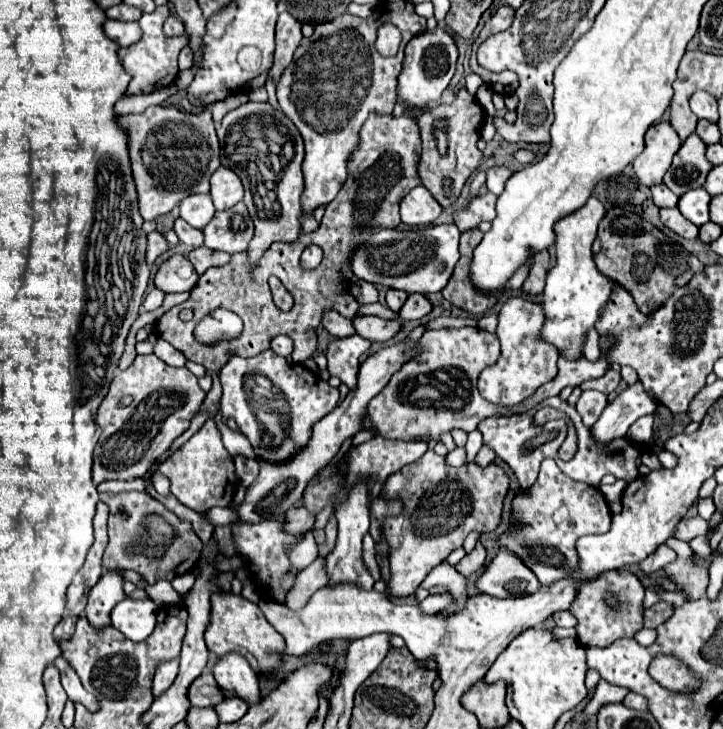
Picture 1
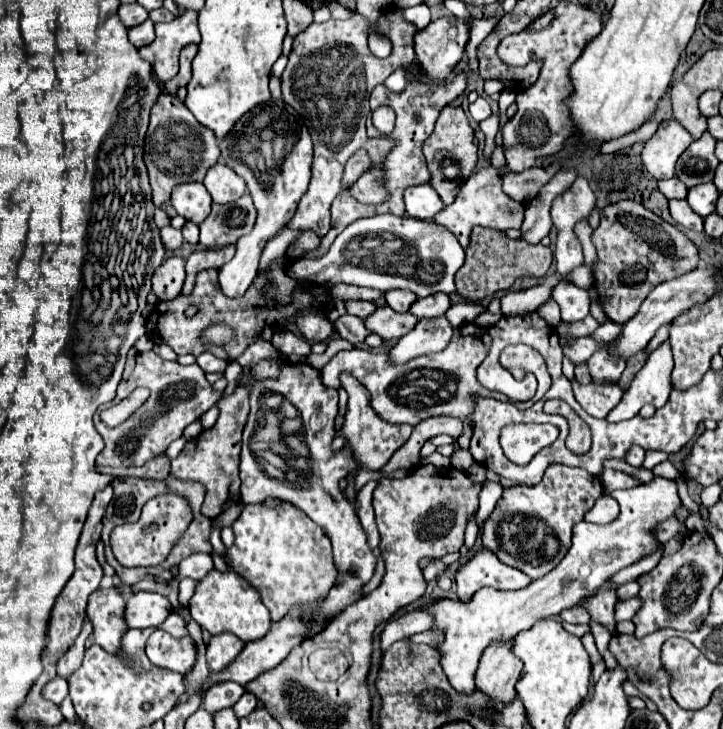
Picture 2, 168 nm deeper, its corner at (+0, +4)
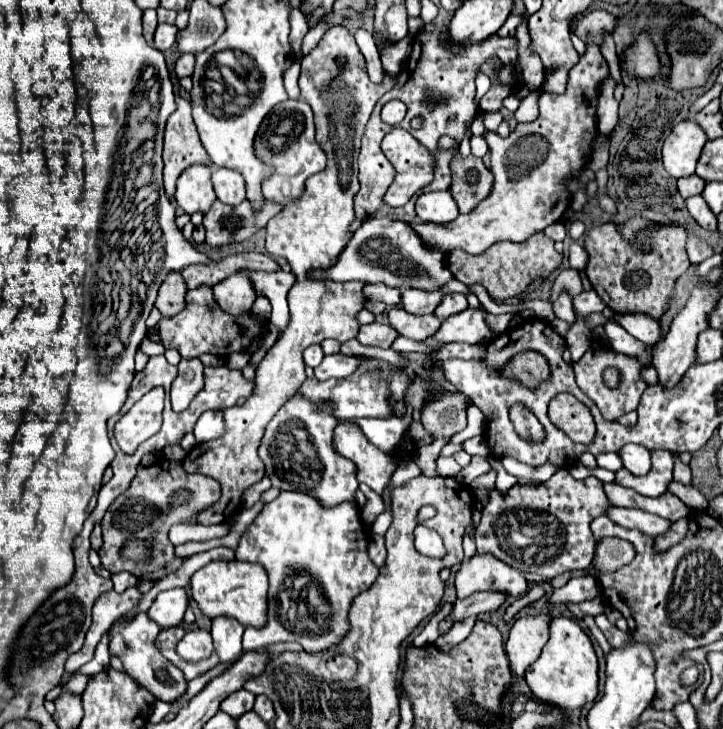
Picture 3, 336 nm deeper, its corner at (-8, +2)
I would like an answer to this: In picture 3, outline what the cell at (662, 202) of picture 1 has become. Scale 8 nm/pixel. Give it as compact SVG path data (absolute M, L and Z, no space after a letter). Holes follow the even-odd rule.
M691 175L691 177L685 177L685 179L677 181L677 189L679 189L683 199L689 199L693 195L701 195L703 187L705 187L705 181L699 179L697 175Z

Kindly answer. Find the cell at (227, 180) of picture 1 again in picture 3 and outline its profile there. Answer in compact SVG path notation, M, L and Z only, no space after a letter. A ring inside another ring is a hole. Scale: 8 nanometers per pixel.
M215 169L213 171L213 187L217 199L227 205L239 205L245 199L245 181L233 169Z

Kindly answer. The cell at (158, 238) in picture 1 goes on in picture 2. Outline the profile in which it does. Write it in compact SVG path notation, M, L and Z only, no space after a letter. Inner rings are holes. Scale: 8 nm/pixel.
M171 225L161 229L161 239L163 239L163 243L165 243L165 247L167 247L169 251L181 247L181 243L183 243L183 235L181 235L181 231L179 231L179 229L173 229Z

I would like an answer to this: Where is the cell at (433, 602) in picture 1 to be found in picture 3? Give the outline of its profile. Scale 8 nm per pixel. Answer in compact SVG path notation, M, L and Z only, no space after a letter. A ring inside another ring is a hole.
M473 555L461 563L455 575L457 597L465 599L475 592L505 593L509 597L521 597L529 589L529 581L521 571L499 563L495 555Z

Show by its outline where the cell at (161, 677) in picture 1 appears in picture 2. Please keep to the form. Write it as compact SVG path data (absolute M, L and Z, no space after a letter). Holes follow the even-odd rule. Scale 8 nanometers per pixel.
M157 629L147 641L147 657L151 663L177 673L189 673L195 665L195 641L187 637L171 637L169 633Z

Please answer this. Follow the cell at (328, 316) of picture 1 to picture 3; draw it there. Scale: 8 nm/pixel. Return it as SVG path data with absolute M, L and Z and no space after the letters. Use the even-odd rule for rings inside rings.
M369 323L369 325L361 325L357 339L363 345L377 345L377 347L391 347L391 343L395 341L397 331L391 325L381 325L381 323Z

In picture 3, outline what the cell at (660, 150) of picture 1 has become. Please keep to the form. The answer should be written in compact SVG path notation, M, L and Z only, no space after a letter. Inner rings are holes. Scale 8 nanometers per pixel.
M693 119L677 123L663 143L663 167L665 171L679 179L695 173L695 163L701 155L707 135Z

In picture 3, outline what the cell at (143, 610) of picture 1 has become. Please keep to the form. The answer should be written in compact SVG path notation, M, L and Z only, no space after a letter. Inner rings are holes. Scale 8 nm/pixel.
M171 589L171 591L163 591L155 597L147 615L163 629L163 627L179 625L183 621L185 609L187 609L187 591Z

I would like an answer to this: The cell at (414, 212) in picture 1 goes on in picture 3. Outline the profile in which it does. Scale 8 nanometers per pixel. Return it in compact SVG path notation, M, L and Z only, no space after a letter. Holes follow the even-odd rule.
M449 191L421 193L415 201L415 211L421 221L431 221L431 223L449 223L459 215L457 205Z

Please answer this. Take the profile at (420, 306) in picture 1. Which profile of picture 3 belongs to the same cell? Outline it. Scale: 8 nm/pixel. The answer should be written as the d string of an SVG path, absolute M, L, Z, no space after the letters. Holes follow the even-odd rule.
M447 293L447 295L443 295L441 303L437 305L435 315L439 319L447 319L447 315L455 315L455 313L459 313L463 309L467 309L465 295L461 295L461 293Z

